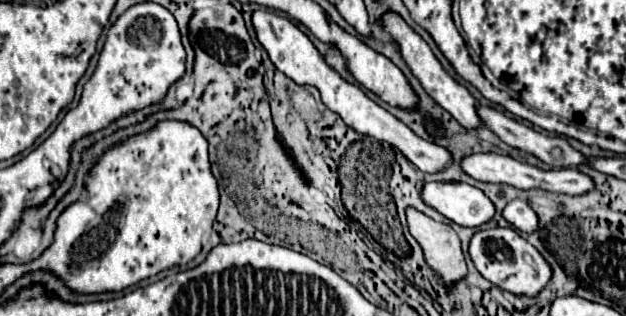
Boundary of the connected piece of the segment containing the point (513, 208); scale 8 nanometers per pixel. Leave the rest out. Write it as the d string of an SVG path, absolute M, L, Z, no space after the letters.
M513 199L505 205L503 209L503 217L513 225L517 227L519 231L525 231L525 233L531 233L537 229L537 215L535 211L529 207L527 201L523 199Z

